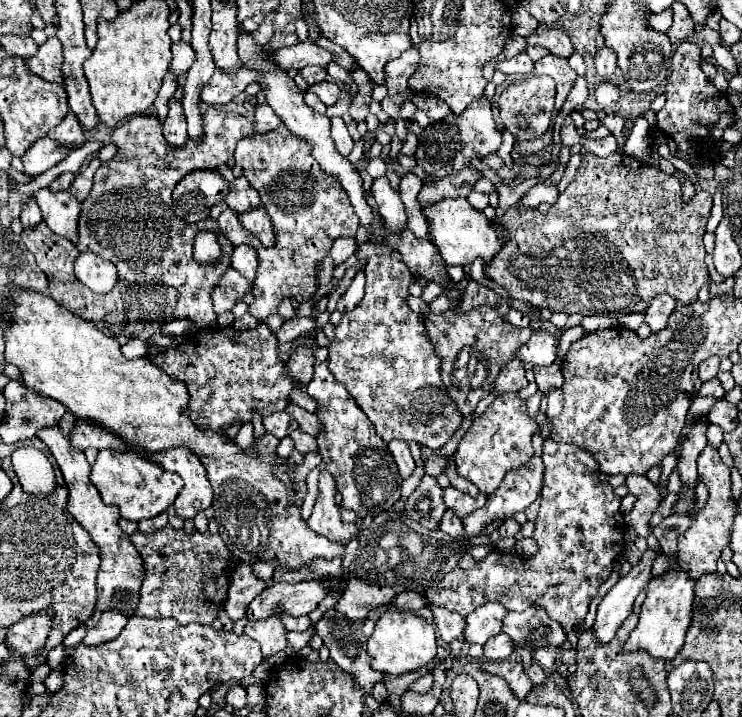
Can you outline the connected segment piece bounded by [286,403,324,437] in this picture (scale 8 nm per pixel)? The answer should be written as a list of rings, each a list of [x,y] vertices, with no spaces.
[[[288,405],[286,407],[286,413],[288,415],[292,415],[296,421],[298,421],[298,425],[300,425],[300,431],[304,431],[304,433],[308,433],[308,435],[312,435],[312,437],[316,437],[322,429],[324,429],[324,425],[320,423],[320,419],[314,415],[314,413],[308,413],[306,409],[302,409],[302,407],[298,407],[298,405]]]

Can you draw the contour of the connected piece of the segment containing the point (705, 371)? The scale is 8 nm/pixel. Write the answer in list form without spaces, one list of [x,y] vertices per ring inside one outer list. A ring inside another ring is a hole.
[[[710,357],[700,365],[700,379],[708,381],[718,375],[718,357]]]

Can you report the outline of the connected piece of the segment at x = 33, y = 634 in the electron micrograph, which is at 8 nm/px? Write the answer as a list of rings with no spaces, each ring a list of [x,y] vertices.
[[[40,611],[8,627],[6,645],[10,647],[10,653],[32,653],[42,649],[52,627],[52,619],[52,611]]]

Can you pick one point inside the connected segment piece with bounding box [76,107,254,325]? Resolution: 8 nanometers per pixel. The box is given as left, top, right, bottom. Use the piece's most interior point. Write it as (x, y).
(128, 219)

